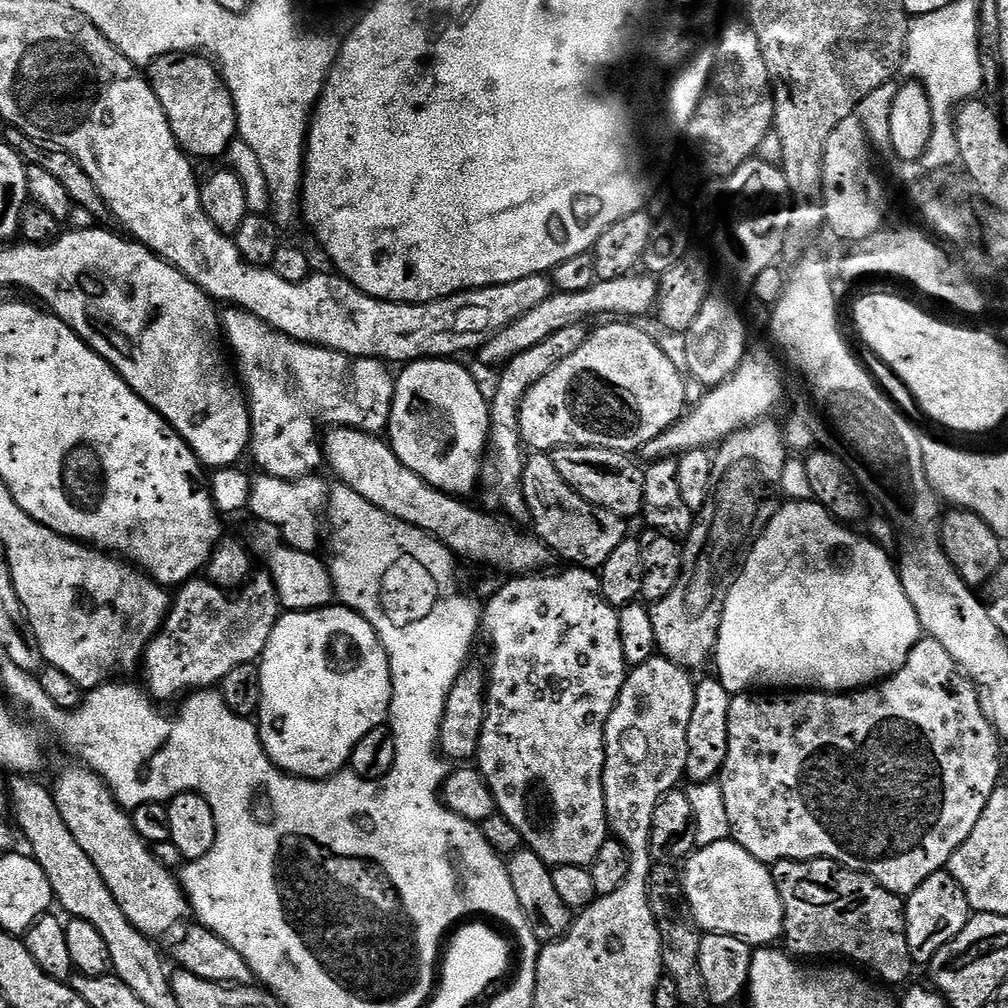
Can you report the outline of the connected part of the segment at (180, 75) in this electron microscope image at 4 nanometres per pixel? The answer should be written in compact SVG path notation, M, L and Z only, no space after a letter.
M200 54L160 56L147 65L146 79L152 85L158 102L162 102L174 138L189 157L223 157L227 153L238 136L236 111L220 69L211 59Z

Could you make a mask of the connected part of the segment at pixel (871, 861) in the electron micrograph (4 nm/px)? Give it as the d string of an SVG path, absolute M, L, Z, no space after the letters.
M925 635L910 650L906 666L875 686L855 692L821 692L819 690L788 690L783 694L736 694L730 702L728 719L728 749L724 769L718 783L722 798L726 798L726 815L730 817L731 839L754 858L769 866L780 860L833 860L855 872L864 872L886 890L908 897L930 874L941 871L948 860L970 838L970 830L978 826L990 794L1001 783L1000 747L1002 741L992 729L982 697L975 684L961 672L959 666L946 654L946 646L932 636Z

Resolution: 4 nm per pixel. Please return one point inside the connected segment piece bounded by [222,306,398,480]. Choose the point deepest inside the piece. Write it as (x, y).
(290, 385)

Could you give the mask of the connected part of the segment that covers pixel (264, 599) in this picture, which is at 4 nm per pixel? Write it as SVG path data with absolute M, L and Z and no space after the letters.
M264 570L257 571L252 579L235 594L229 594L225 589L214 586L207 578L193 578L189 580L188 583L179 585L177 592L180 593L175 593L172 601L172 609L168 612L166 619L164 619L163 628L161 628L158 635L149 642L148 648L142 657L142 672L144 668L144 681L142 681L142 684L148 695L156 702L172 699L175 701L177 698L183 697L185 694L191 694L197 690L215 689L220 681L226 678L226 674L230 674L230 670L235 670L237 666L242 666L243 664L256 664L260 659L260 655L266 650L266 642L270 642L270 634L274 630L276 621L279 620L282 615L280 599L276 593L274 582L267 571Z

